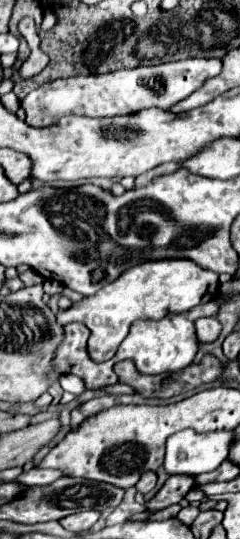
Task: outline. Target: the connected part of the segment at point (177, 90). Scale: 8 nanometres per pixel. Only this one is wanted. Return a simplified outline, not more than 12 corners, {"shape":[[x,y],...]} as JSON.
{"shape":[[216,58],[60,78],[22,100],[26,122],[168,110]]}

